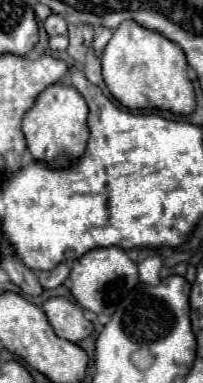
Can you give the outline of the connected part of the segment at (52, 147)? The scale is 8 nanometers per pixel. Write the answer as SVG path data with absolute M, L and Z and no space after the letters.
M68 83L48 85L38 95L36 103L32 105L32 109L28 109L28 113L24 115L24 121L22 121L22 131L24 131L32 157L38 161L46 161L52 167L68 165L74 159L78 159L78 155L82 155L82 151L86 147L86 139L88 139L86 119L88 119L88 105L72 85L68 85Z

